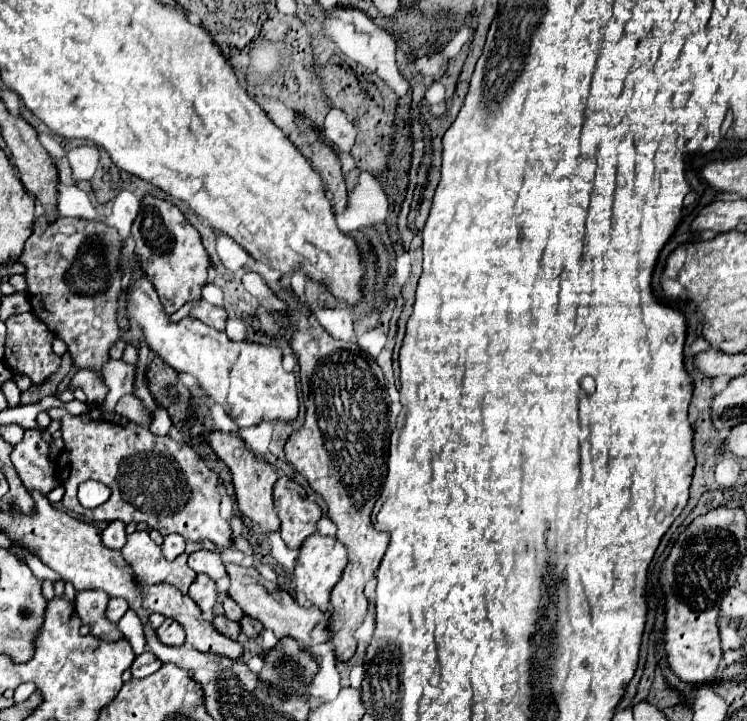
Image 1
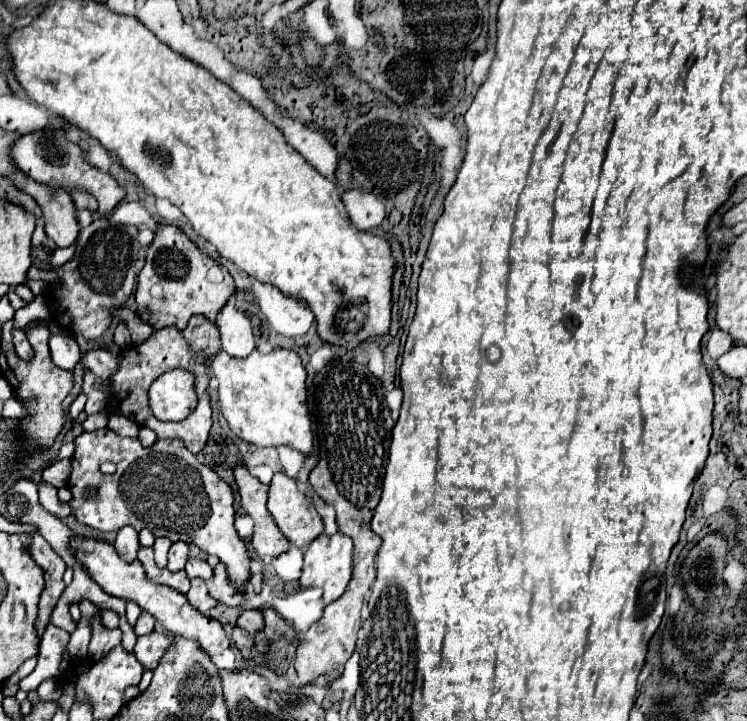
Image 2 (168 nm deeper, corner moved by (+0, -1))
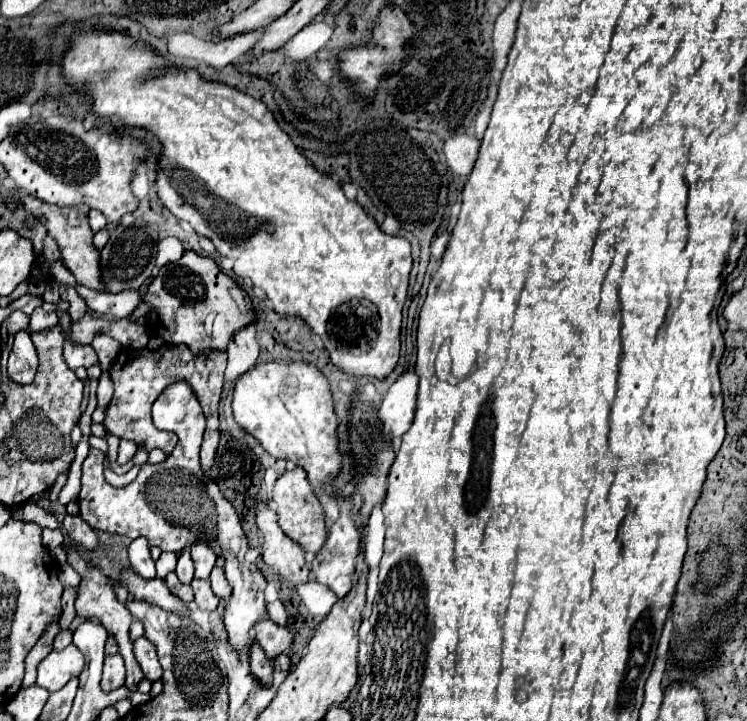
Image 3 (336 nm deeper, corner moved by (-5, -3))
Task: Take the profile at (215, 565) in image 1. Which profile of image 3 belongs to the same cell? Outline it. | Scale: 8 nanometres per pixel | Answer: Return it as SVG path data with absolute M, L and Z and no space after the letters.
M197 541L195 545L191 545L191 557L195 563L195 577L197 579L209 579L209 573L217 561L215 551L207 543Z

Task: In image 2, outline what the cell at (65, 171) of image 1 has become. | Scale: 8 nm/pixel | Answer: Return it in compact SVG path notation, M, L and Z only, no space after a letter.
M74 189L74 191L70 191L70 195L72 195L72 199L74 199L74 205L78 205L80 209L88 209L88 211L96 211L96 209L98 209L96 199L94 199L88 191L78 191L78 189Z

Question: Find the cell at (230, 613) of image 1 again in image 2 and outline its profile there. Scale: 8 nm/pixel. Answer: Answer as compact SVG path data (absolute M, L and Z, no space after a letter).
M244 609L244 611L240 613L240 617L238 617L236 625L238 625L238 627L242 627L242 629L246 629L248 633L252 633L252 635L254 635L256 631L260 631L260 629L264 627L264 619L262 619L262 615L260 615L258 611Z

